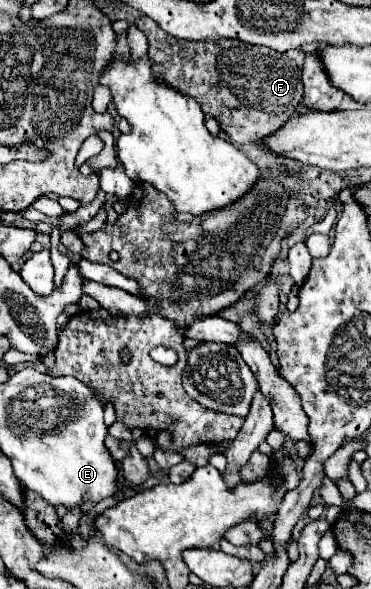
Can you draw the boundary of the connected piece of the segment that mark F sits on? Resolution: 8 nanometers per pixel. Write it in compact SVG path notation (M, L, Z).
M147 19L147 39L149 39L149 59L153 75L165 85L191 95L199 101L205 115L211 115L219 121L225 135L229 135L231 143L243 145L259 141L271 133L275 133L301 105L303 101L303 81L301 67L305 53L301 49L289 49L285 53L277 53L273 49L249 45L243 41L221 39L221 41L181 41L169 33L165 33L155 21Z

